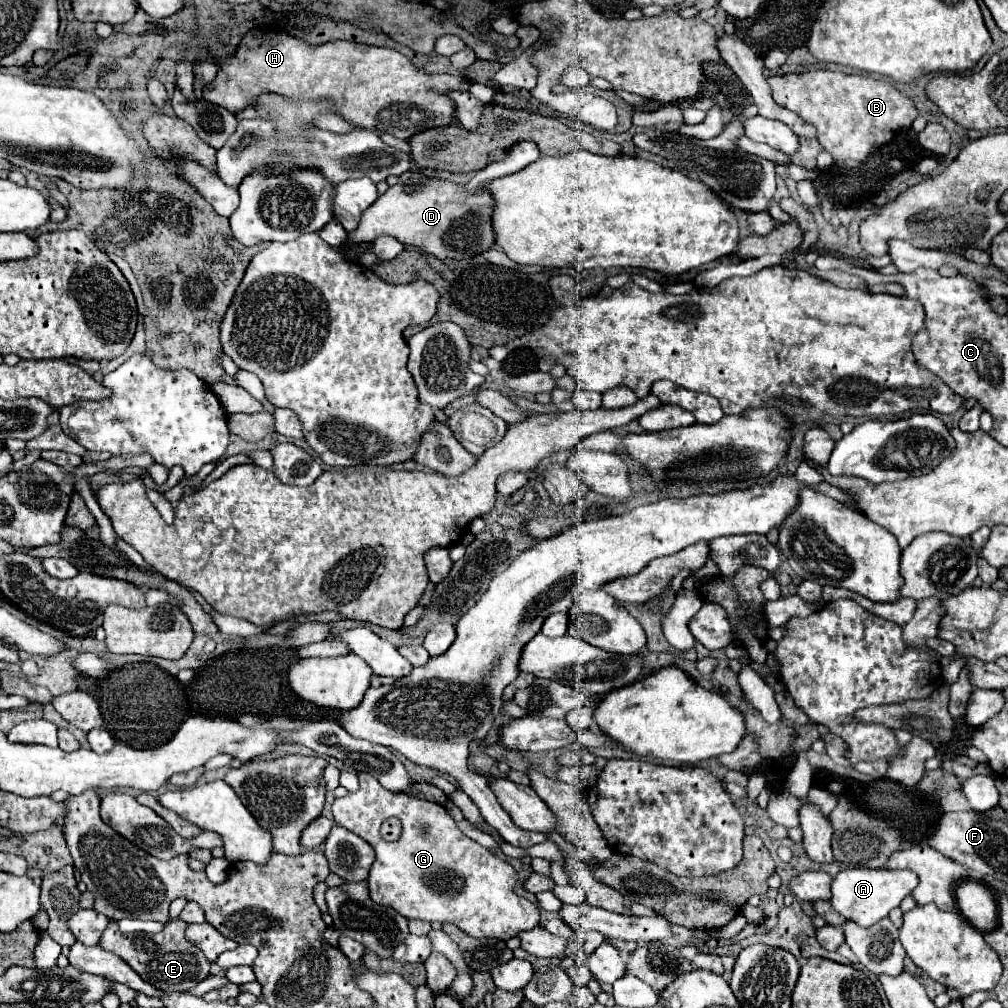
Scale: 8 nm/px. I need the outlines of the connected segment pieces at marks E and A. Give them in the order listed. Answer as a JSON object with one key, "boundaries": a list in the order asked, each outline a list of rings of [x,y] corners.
{"boundaries":[[[[179,919],[169,921],[161,933],[121,933],[117,927],[117,921],[111,921],[101,937],[101,947],[119,955],[125,963],[129,963],[147,983],[153,987],[173,993],[173,991],[187,991],[195,987],[199,981],[203,981],[209,975],[209,961],[201,951],[185,939],[187,925]]],[[[845,869],[837,873],[831,883],[831,907],[849,921],[855,921],[863,927],[871,927],[885,919],[891,909],[899,907],[899,903],[911,895],[917,885],[917,875],[911,871],[889,871],[889,869]]]]}

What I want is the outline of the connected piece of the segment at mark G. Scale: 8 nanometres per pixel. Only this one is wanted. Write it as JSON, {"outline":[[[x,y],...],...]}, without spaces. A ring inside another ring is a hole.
{"outline":[[[361,773],[359,783],[361,783],[359,791],[347,793],[345,797],[335,799],[333,817],[335,817],[335,823],[339,823],[345,829],[363,837],[377,853],[377,859],[371,865],[369,879],[367,879],[371,901],[395,909],[405,919],[421,919],[421,921],[429,921],[429,923],[433,923],[433,921],[453,923],[471,937],[493,937],[493,939],[501,939],[501,941],[515,937],[519,931],[533,929],[539,923],[537,905],[525,901],[523,897],[517,897],[513,891],[513,887],[517,883],[515,869],[507,861],[503,861],[501,857],[491,853],[489,849],[485,849],[479,843],[465,837],[457,829],[455,821],[451,819],[451,815],[447,813],[447,809],[443,805],[415,799],[405,793],[391,793],[391,791],[383,789],[381,783],[377,779],[373,779],[369,773]],[[393,815],[401,819],[403,835],[397,843],[387,843],[381,839],[379,827],[381,827],[383,819],[393,817]]]}

